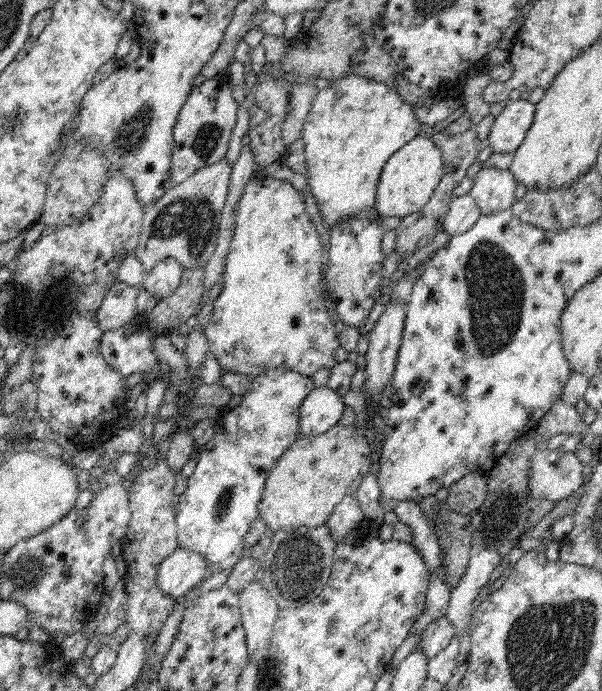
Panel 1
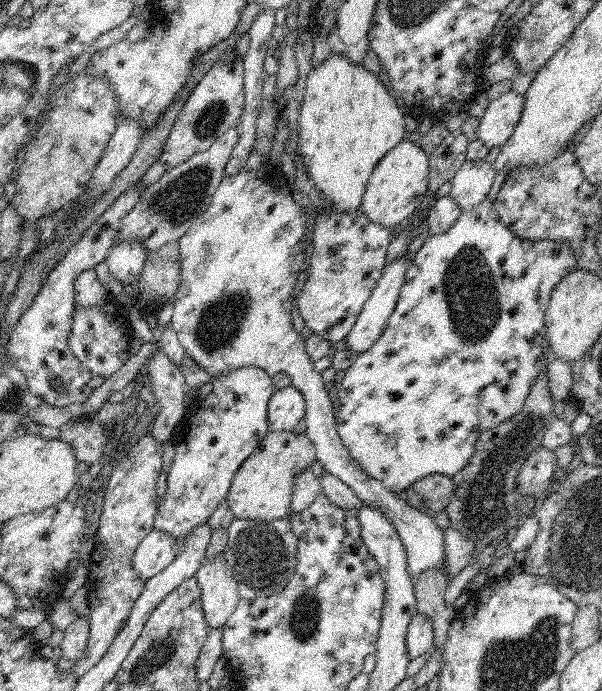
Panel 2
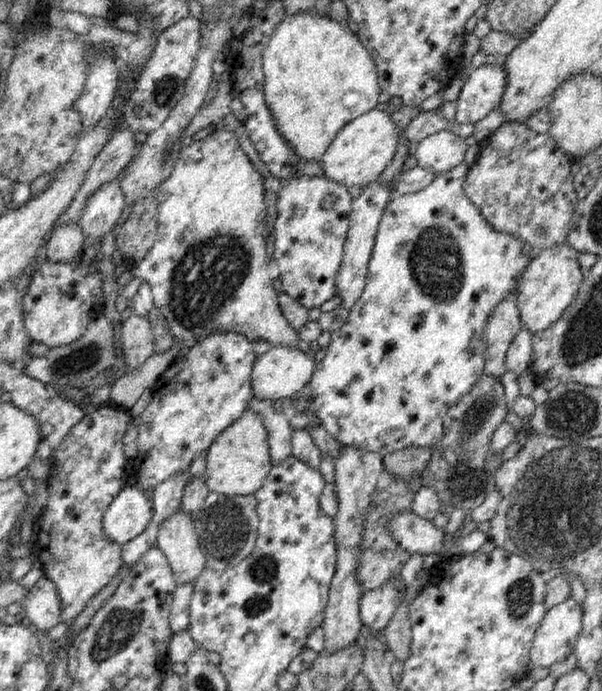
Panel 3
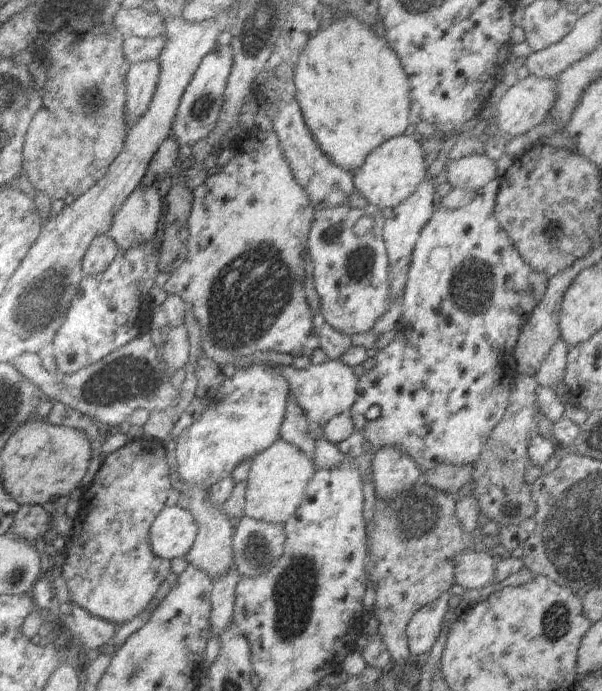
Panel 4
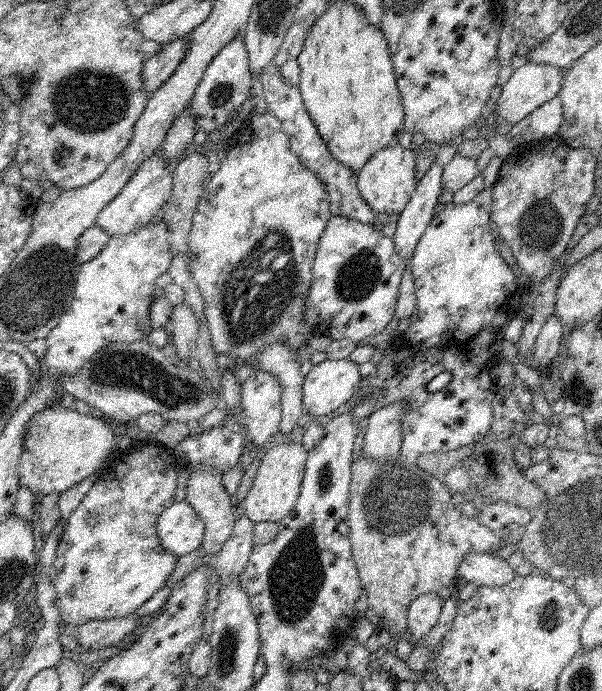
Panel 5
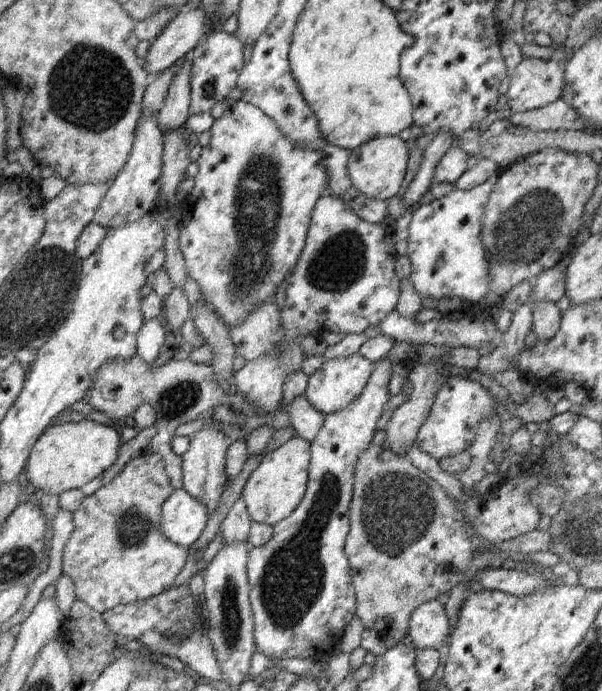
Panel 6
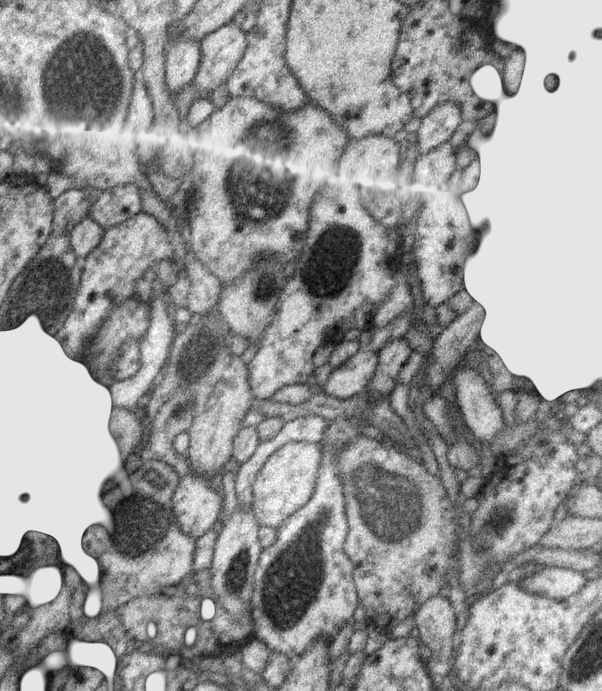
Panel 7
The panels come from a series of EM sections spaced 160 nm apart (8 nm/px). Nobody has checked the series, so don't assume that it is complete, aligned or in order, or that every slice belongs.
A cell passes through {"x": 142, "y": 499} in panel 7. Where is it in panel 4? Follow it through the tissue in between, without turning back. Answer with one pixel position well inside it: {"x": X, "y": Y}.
{"x": 109, "y": 569}

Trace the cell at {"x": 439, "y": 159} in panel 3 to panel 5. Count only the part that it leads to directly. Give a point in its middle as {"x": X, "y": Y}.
{"x": 461, "y": 171}

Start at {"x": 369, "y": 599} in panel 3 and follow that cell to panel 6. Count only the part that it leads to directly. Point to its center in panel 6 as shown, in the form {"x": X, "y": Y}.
{"x": 429, "y": 626}

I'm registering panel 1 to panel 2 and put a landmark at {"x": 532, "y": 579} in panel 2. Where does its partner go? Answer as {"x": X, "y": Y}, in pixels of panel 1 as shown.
{"x": 566, "y": 564}

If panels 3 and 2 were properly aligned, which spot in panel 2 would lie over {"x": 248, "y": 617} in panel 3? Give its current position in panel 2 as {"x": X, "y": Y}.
{"x": 287, "y": 640}

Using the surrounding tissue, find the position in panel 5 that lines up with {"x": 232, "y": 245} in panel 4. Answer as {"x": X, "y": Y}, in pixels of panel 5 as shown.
{"x": 243, "y": 246}

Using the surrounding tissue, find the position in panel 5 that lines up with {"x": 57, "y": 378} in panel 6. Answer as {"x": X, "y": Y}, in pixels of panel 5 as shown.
{"x": 58, "y": 366}

